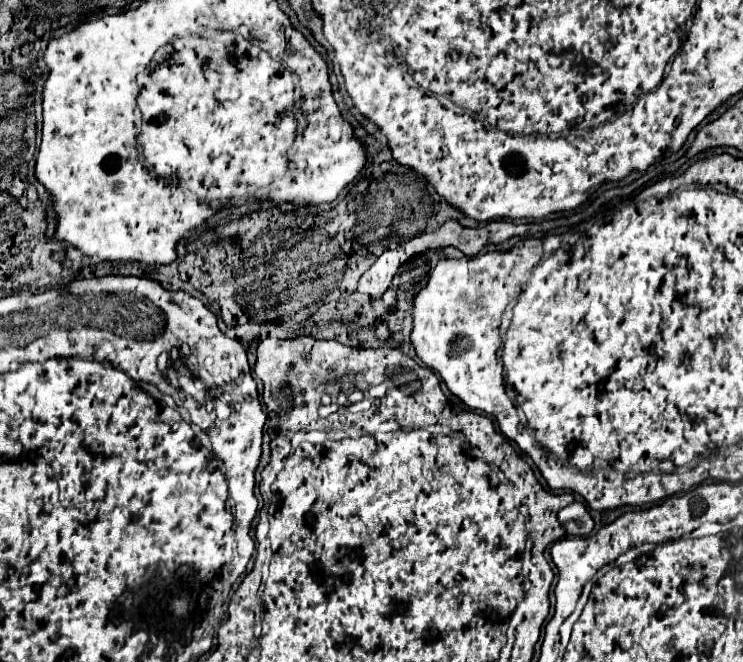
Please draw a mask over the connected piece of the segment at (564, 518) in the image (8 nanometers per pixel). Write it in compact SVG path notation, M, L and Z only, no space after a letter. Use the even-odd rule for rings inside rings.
M572 503L560 509L558 519L562 527L572 535L588 535L594 529L594 519L582 503Z

